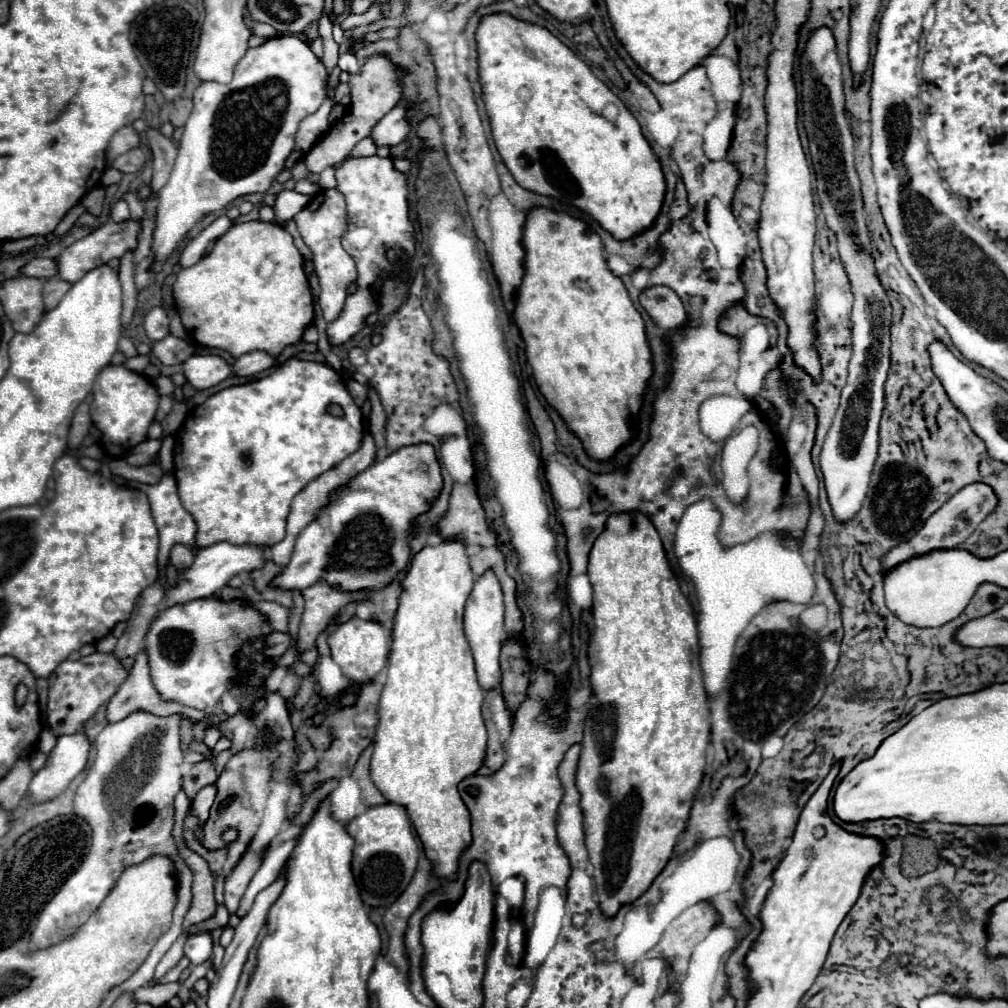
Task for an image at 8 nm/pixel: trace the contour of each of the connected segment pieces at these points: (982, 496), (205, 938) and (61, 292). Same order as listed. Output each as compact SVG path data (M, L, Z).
M986 483L966 485L948 503L944 503L912 539L908 539L906 543L900 543L882 559L884 569L892 569L892 567L900 565L902 561L906 561L914 555L924 555L932 549L954 549L958 543L962 543L966 537L970 537L974 533L974 529L990 515L990 511L994 511L996 503L998 503L998 497L990 485L986 485Z
M200 931L188 937L184 945L184 955L190 959L192 965L200 965L212 955L212 935L210 931Z
M48 279L44 283L44 305L46 305L46 311L54 309L60 299L66 295L66 291L72 287L72 283L68 281L62 281L62 279Z

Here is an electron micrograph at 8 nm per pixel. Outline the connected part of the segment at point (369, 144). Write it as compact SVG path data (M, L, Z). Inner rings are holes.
M372 137L362 139L350 153L352 157L366 157L366 155L380 155L380 157L388 157L390 155L390 147L376 147L376 143L372 141Z

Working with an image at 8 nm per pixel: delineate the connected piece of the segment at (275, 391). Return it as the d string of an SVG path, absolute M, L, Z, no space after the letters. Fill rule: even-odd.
M288 359L282 367L278 367L274 373L270 373L268 377L262 377L258 381L250 381L246 385L238 385L238 387L228 387L218 391L216 395L208 397L202 405L198 405L196 409L190 411L188 419L184 421L178 437L176 437L176 447L174 447L174 475L176 475L176 483L178 483L178 495L180 501L184 505L184 509L194 517L198 533L196 533L196 543L198 547L210 547L214 543L232 543L232 545L256 545L260 549L270 549L276 543L280 543L286 535L286 517L290 513L290 503L292 499L316 477L320 477L322 473L326 473L328 469L332 469L334 465L338 465L344 457L348 457L350 453L354 453L360 447L362 441L362 411L360 407L354 403L354 399L350 397L346 383L342 379L342 375L338 371L334 371L330 365L326 363L314 363L314 361L300 361L300 359ZM336 403L344 409L342 417L334 417L328 413L328 407Z

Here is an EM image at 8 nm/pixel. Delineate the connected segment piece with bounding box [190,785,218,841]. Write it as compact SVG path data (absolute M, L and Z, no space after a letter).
M206 785L206 787L202 787L202 789L196 793L196 797L192 799L190 815L198 817L198 827L194 829L194 835L196 835L198 841L202 841L202 837L204 837L204 825L206 825L206 821L208 821L208 817L210 817L210 809L212 809L212 805L214 805L216 793L218 793L216 785Z

